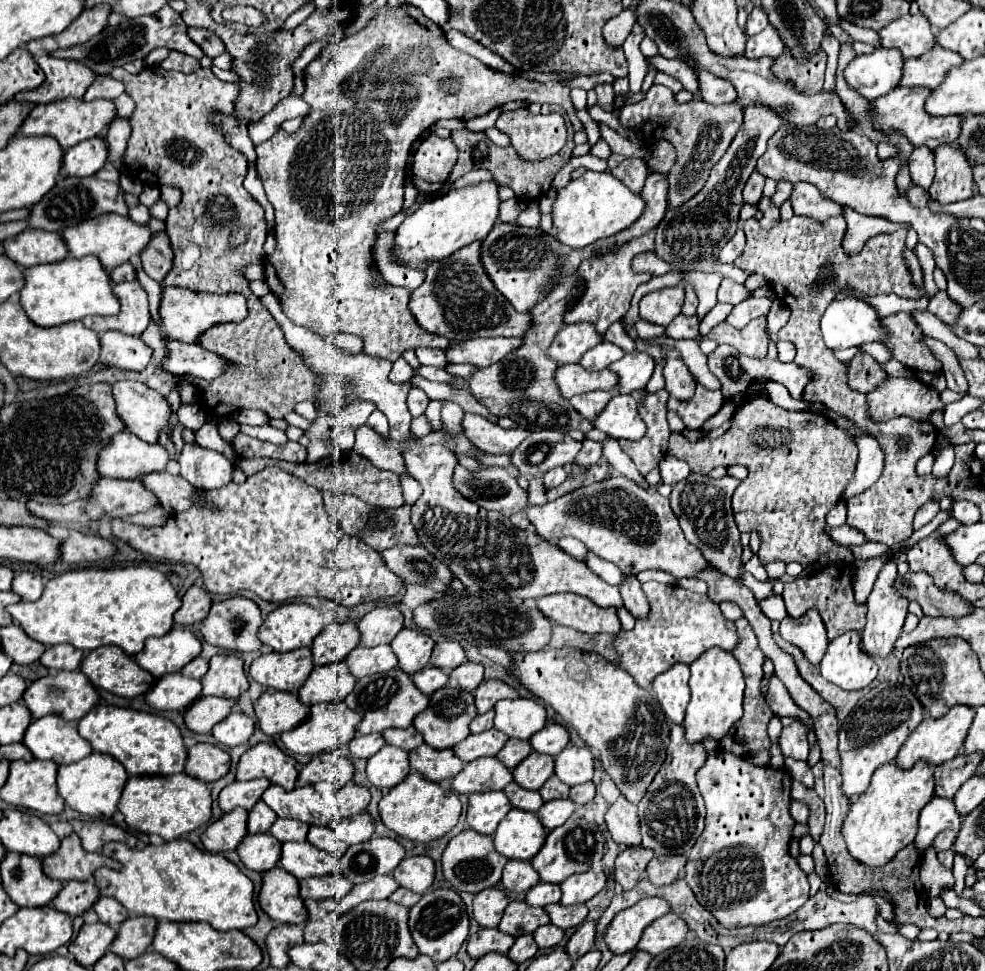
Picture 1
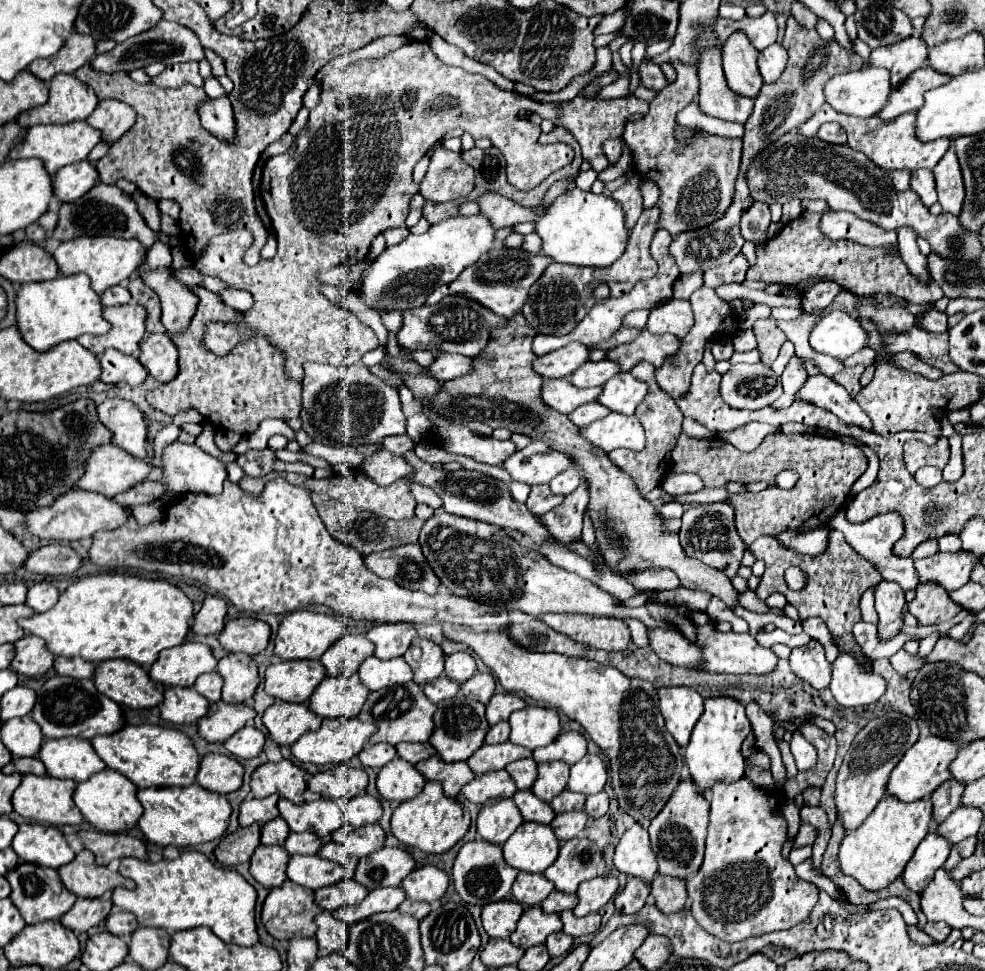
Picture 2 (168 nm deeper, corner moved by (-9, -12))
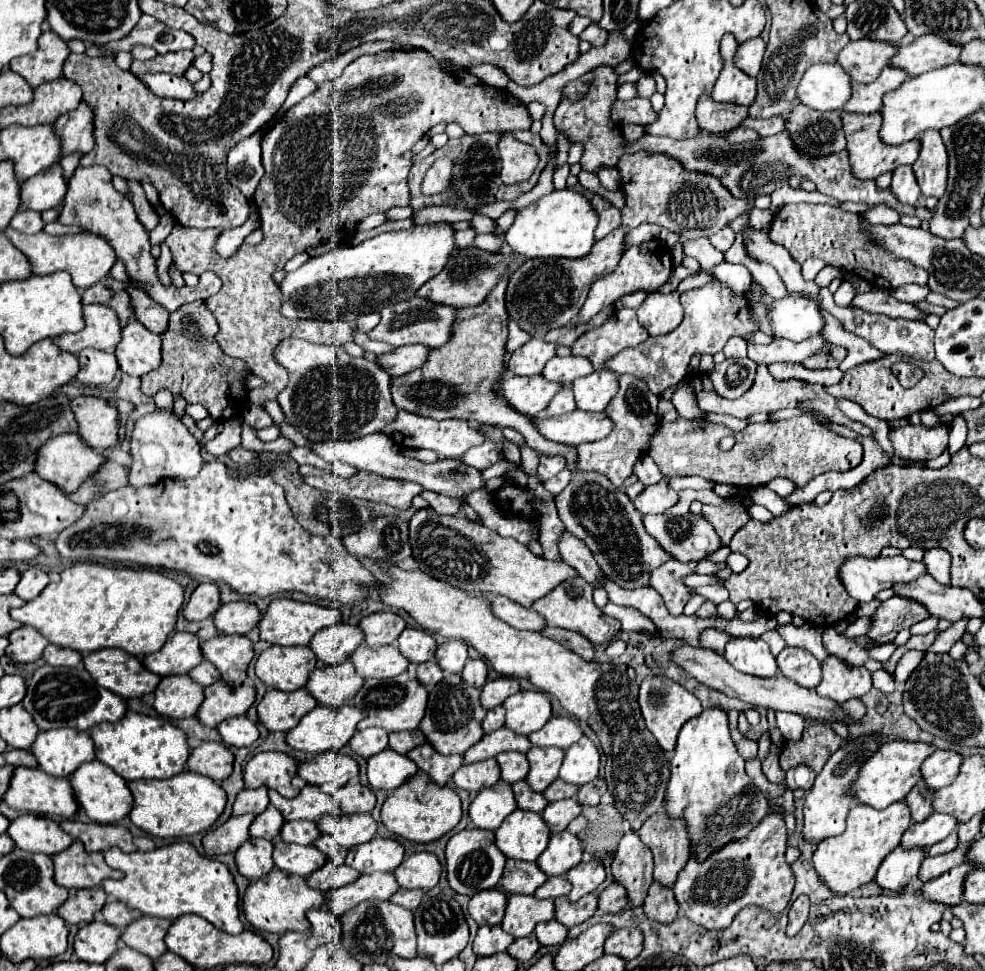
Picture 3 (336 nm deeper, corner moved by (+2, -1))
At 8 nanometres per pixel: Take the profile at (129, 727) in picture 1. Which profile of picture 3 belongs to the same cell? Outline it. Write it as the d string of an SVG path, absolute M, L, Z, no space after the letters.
M128 711L116 725L96 725L90 729L96 747L96 759L110 765L126 781L136 779L168 779L186 769L190 755L186 735L164 717L148 717Z

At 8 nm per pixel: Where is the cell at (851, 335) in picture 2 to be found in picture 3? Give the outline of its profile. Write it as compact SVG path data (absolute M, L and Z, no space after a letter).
M780 299L774 309L770 309L770 319L776 337L786 337L790 341L806 341L812 335L824 331L824 315L814 301L806 299Z

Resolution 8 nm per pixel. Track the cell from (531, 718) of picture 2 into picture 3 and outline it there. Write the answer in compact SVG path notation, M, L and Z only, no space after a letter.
M520 691L504 701L506 727L520 735L530 735L544 727L552 715L550 701L540 691Z

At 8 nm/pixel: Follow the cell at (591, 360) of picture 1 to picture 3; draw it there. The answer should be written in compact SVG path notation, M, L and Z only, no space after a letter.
M554 357L552 361L548 361L548 365L544 367L544 377L548 381L556 381L556 383L572 383L578 377L584 377L588 373L592 373L594 367L592 363L588 363L588 359L584 357Z

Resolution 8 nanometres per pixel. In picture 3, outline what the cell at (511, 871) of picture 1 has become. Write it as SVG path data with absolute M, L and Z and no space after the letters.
M508 859L502 875L502 889L506 893L532 895L546 879L548 877L538 869L536 863Z

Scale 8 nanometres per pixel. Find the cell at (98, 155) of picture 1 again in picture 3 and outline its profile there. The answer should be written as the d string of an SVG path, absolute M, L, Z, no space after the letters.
M50 165L48 169L40 171L36 177L30 177L22 183L22 203L26 203L34 211L44 211L62 205L66 195L68 181L64 179L62 167Z

